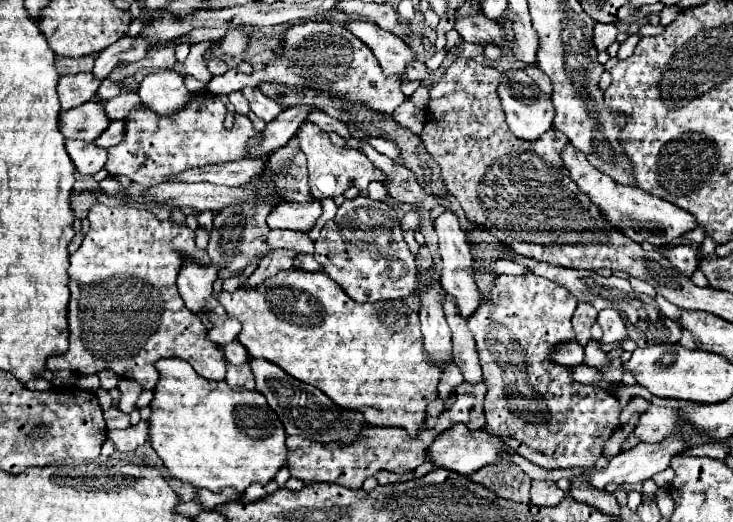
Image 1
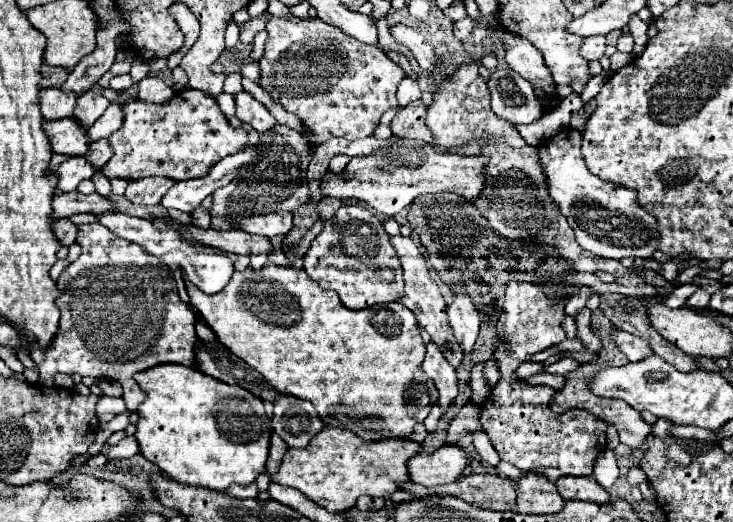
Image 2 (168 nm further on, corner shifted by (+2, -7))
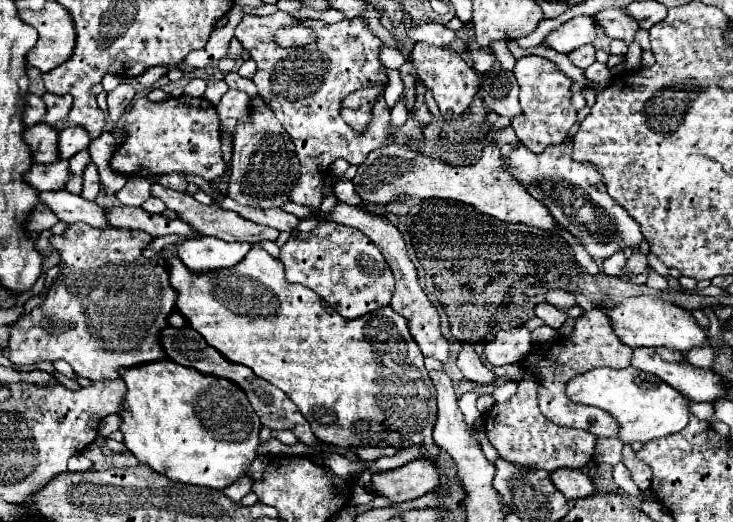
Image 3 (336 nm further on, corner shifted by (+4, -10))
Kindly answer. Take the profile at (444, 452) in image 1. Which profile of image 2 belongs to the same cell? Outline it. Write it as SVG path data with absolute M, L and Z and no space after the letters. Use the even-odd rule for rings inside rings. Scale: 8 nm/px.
M442 445L430 455L412 457L406 465L412 483L434 487L456 481L468 465L468 455L456 445Z

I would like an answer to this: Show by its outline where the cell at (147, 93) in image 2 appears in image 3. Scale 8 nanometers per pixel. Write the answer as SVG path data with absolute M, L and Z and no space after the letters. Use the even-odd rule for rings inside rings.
M150 68L148 72L144 72L144 74L138 76L138 82L140 82L146 90L152 90L152 88L156 86L156 82L158 82L166 72L168 72L168 68Z

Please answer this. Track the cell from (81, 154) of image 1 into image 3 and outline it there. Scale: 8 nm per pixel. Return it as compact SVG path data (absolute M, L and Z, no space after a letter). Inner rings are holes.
M58 160L54 164L32 164L28 176L24 176L38 192L44 190L64 190L66 182L72 178L68 160Z

